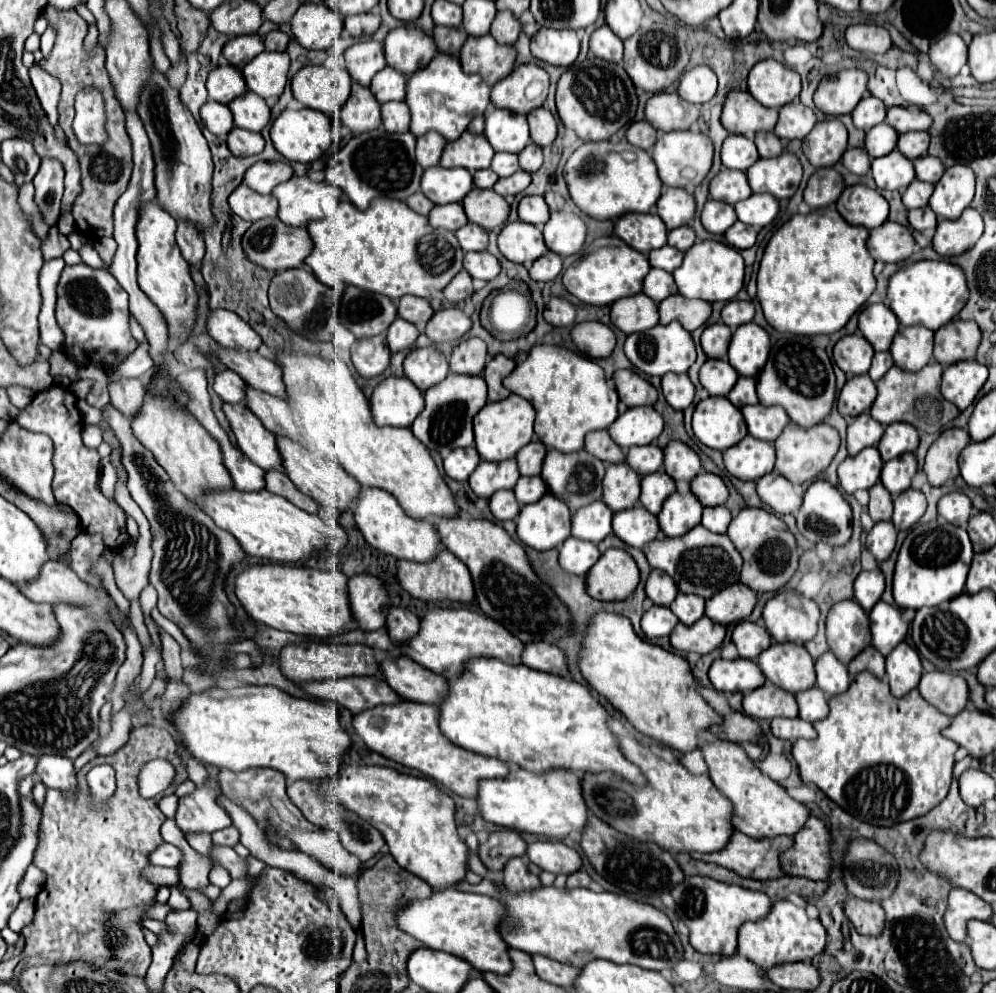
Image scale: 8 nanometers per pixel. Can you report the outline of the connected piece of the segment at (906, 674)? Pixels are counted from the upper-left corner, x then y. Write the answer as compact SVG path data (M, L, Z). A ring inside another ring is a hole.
M900 643L888 657L886 657L886 675L890 681L890 691L896 697L904 697L912 691L922 675L920 655L908 643Z

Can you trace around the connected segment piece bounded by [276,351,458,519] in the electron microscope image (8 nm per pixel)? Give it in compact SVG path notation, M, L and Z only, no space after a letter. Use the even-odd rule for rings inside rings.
M278 351L276 363L282 367L282 379L286 385L286 395L292 411L296 413L302 437L310 443L314 443L320 451L324 451L330 457L336 457L346 473L354 477L364 487L378 487L392 493L398 503L404 507L406 513L410 513L414 519L432 519L432 517L454 517L458 511L454 503L454 495L450 493L448 485L440 477L434 459L430 457L428 449L414 437L410 429L402 427L386 427L380 429L376 423L372 423L372 411L370 403L364 397L362 389L356 385L350 369L342 359L326 359L320 355L310 353L288 353Z

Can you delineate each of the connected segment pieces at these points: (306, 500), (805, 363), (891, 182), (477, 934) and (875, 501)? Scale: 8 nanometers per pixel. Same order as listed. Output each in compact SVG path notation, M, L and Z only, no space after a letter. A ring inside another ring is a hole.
M278 469L266 471L264 483L266 483L266 491L276 493L276 495L282 495L284 499L288 499L290 503L294 503L296 507L300 507L300 509L304 509L308 513L318 513L316 503L310 497L306 497L306 495L302 497L302 493L294 487L294 483L286 477L284 471L278 471Z
M778 333L778 337L770 335L770 343L770 359L766 361L766 367L756 383L760 403L784 407L790 419L800 427L822 423L836 399L836 379L830 357L810 337L802 335Z
M894 149L890 155L872 159L872 175L878 189L904 191L914 179L914 167L910 159Z
M454 887L434 891L428 899L412 899L406 905L396 907L394 921L404 933L418 939L428 949L446 951L468 961L478 971L492 971L506 975L510 971L508 945L498 933L498 923L502 917L502 903L488 895L464 893Z
M876 483L870 487L870 505L868 505L872 521L890 521L892 519L892 495Z

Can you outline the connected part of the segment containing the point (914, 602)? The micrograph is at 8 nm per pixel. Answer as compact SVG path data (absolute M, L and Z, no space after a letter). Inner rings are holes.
M946 521L918 523L906 535L894 571L894 601L900 609L920 609L924 605L934 607L942 601L950 601L964 591L968 567L972 561L972 543L968 533Z

